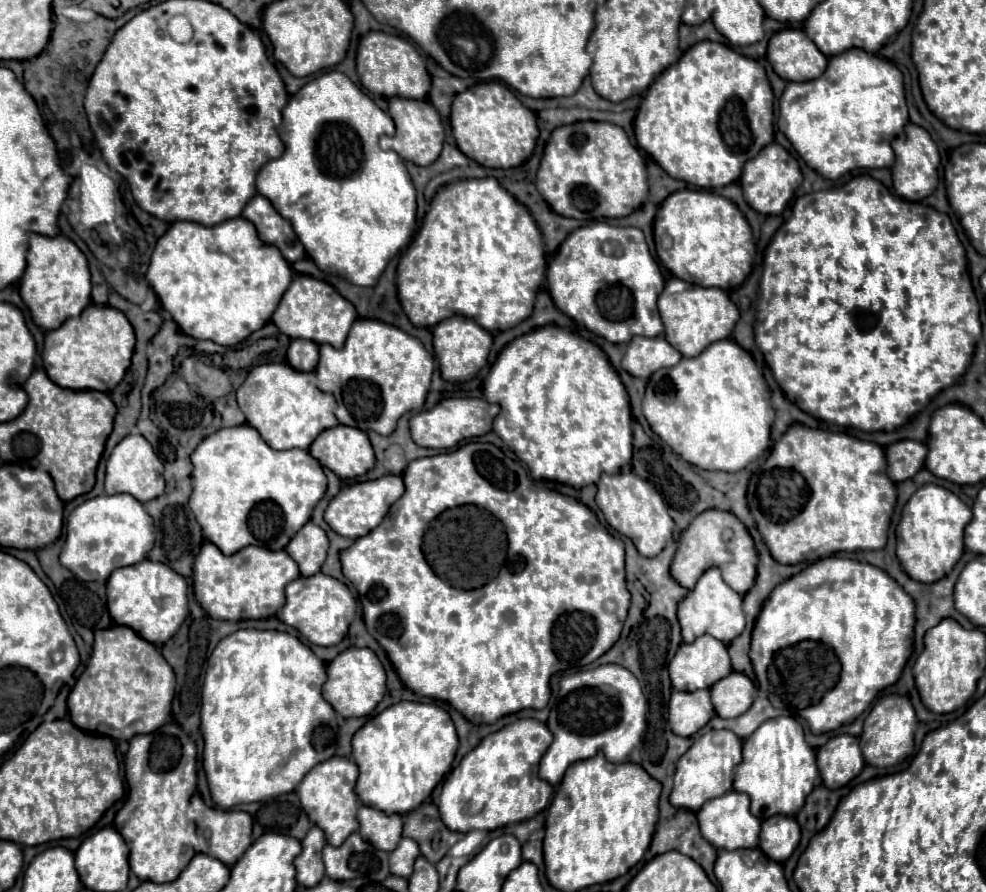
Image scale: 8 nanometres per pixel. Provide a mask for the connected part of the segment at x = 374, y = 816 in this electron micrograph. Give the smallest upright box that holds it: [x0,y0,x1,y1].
[358,805,402,851]

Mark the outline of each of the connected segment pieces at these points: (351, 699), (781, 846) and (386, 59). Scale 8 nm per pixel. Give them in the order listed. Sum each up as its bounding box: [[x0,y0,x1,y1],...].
[[322,647,386,717],[760,815,800,863],[356,31,430,99]]

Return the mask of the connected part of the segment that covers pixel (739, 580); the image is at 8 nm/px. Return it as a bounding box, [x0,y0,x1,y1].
[672,509,758,595]

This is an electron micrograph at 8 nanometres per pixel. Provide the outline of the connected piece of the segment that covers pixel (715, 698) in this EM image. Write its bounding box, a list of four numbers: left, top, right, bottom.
[710,671,754,719]

